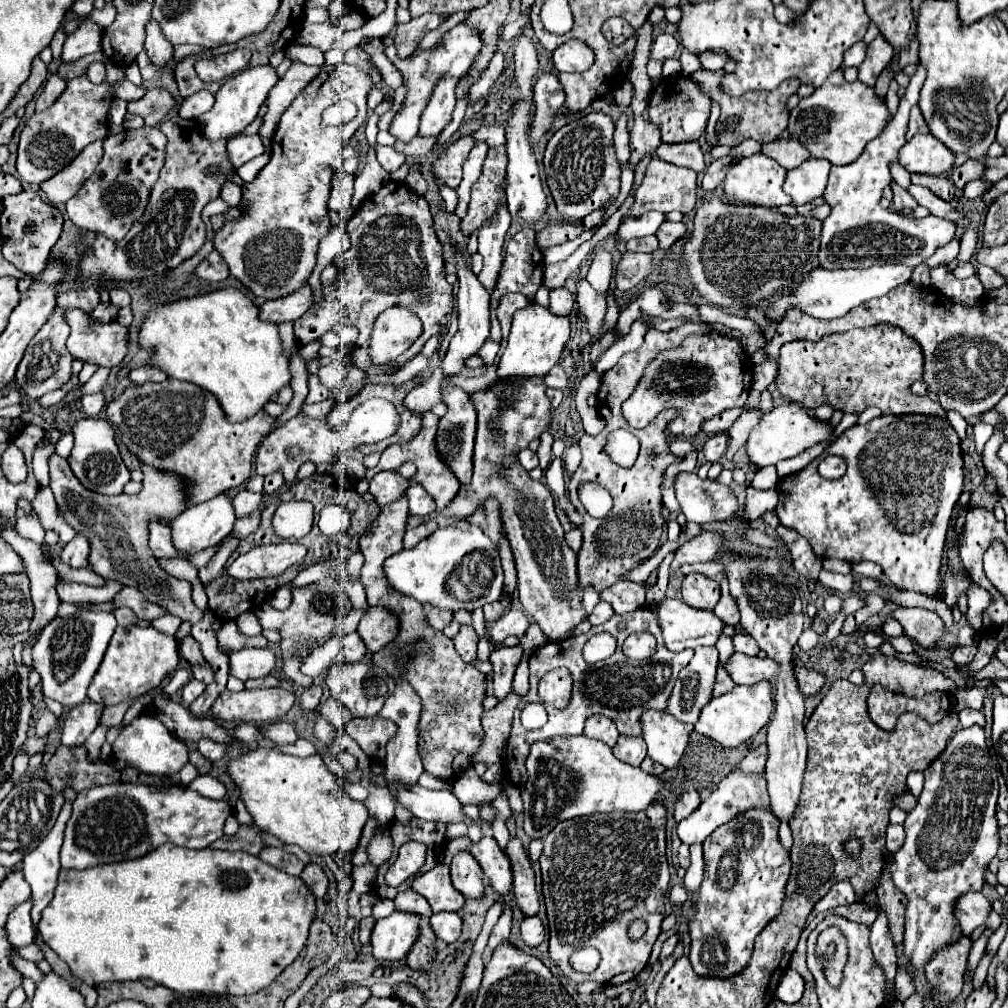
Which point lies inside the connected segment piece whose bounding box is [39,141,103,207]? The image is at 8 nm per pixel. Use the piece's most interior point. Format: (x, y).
(65, 184)

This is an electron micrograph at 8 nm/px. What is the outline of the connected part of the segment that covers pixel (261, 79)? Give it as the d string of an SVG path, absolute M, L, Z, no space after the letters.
M257 65L257 67L247 67L245 71L237 73L235 77L227 79L223 83L223 87L215 93L215 105L211 107L211 111L207 111L205 115L201 115L197 121L203 129L203 133L211 139L217 141L221 137L233 137L237 133L241 133L259 113L259 107L265 103L271 87L275 87L275 83L279 81L275 67L271 65Z

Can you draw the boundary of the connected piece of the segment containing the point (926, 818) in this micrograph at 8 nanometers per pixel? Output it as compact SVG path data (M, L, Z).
M969 727L969 729L961 729L953 735L953 739L949 741L947 749L929 765L929 769L925 771L925 787L923 787L923 793L915 805L913 811L909 811L903 827L905 827L905 843L903 847L893 855L893 863L889 865L889 871L891 871L891 877L893 877L893 883L895 887L907 897L907 907L905 907L905 955L909 957L909 961L915 965L915 967L925 967L925 963L931 959L933 953L937 953L941 947L957 941L963 933L959 929L959 923L955 921L953 917L953 905L957 901L959 895L967 893L967 891L981 891L983 887L983 873L989 865L989 861L997 855L997 847L999 847L999 827L997 827L997 817L995 817L995 805L997 805L997 791L999 791L999 767L995 765L995 761L991 761L991 755L989 755L989 749L987 749L987 743L985 743L985 733L981 727Z

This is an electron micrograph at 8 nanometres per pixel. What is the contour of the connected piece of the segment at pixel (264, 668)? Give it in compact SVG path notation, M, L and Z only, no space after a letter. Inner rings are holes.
M239 649L229 655L229 673L241 681L265 677L275 667L271 649Z

